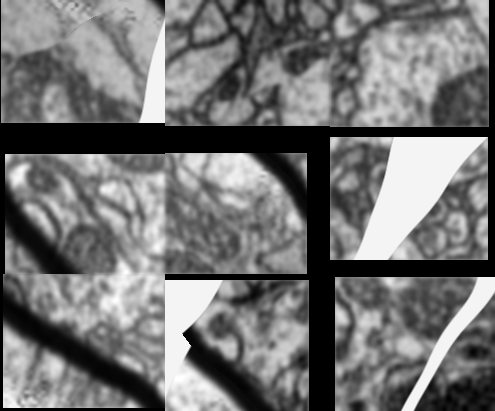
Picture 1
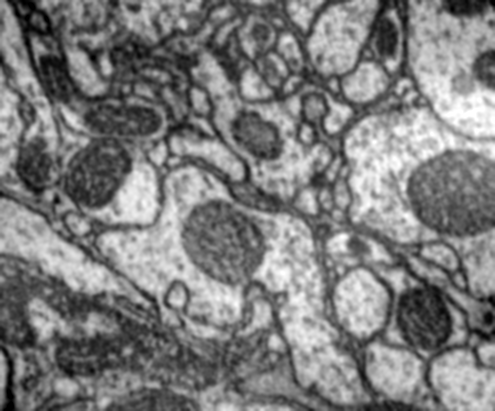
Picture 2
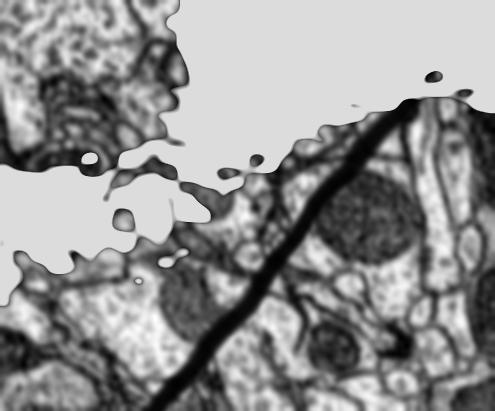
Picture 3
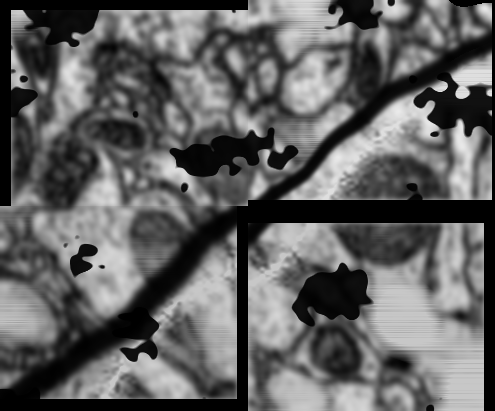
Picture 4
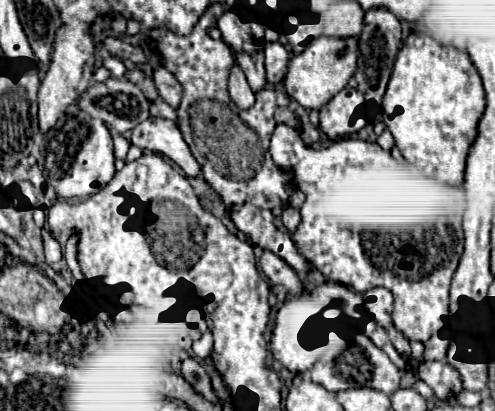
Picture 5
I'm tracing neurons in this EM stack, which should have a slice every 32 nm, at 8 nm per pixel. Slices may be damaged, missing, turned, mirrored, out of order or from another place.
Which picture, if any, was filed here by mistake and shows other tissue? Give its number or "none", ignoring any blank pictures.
none

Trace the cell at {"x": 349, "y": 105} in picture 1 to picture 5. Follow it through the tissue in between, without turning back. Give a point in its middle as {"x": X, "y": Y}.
{"x": 291, "y": 217}

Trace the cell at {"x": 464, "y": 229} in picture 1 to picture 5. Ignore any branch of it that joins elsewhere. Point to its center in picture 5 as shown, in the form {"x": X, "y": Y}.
{"x": 277, "y": 57}

